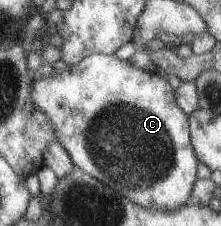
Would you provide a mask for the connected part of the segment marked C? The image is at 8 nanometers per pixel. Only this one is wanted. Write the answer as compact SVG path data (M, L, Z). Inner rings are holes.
M95 53L76 65L35 79L31 98L34 106L49 116L56 138L70 152L75 167L107 183L135 204L152 209L175 210L189 202L198 181L200 162L190 137L189 115L178 105L175 91L167 78L156 72L143 70L115 55Z

